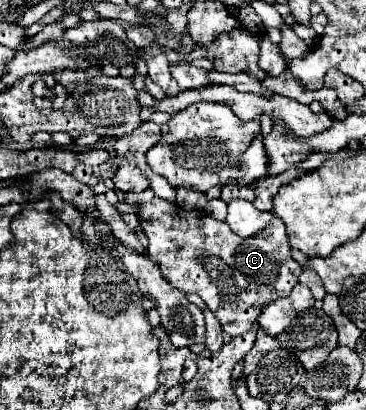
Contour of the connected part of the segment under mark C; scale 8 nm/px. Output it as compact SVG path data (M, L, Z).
M152 188L122 192L122 198L124 204L138 208L140 226L148 236L146 252L160 264L168 284L186 294L198 294L230 336L248 332L258 322L266 304L290 296L298 284L302 266L292 258L286 226L278 216L256 236L242 238L236 236L226 222L200 210L184 210L176 202L162 200Z

